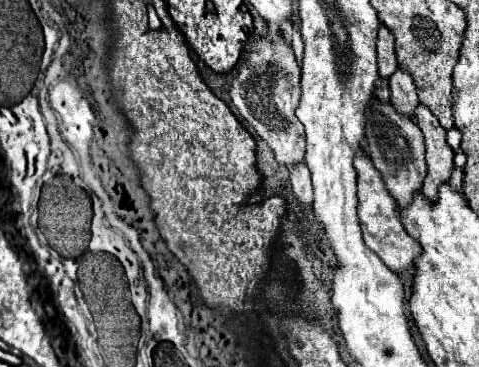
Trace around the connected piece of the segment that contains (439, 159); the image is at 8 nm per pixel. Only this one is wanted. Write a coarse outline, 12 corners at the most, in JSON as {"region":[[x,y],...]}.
{"region":[[415,107],[415,123],[425,137],[427,177],[423,193],[435,199],[449,181],[453,151],[445,129],[425,107]]}

